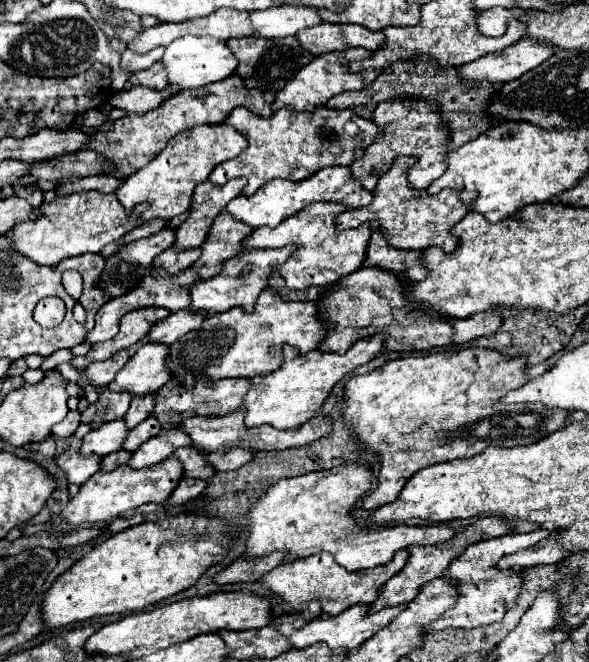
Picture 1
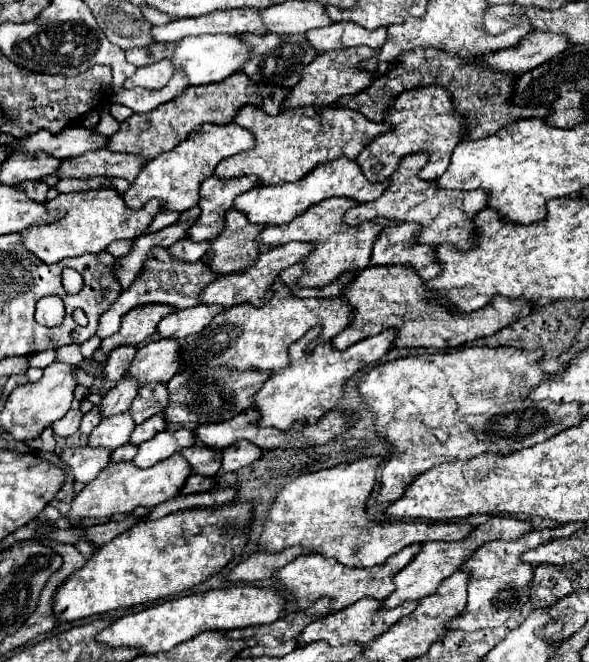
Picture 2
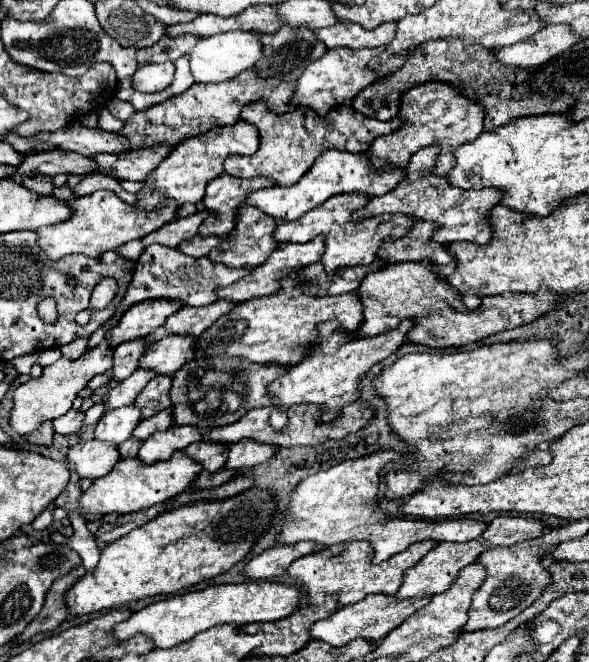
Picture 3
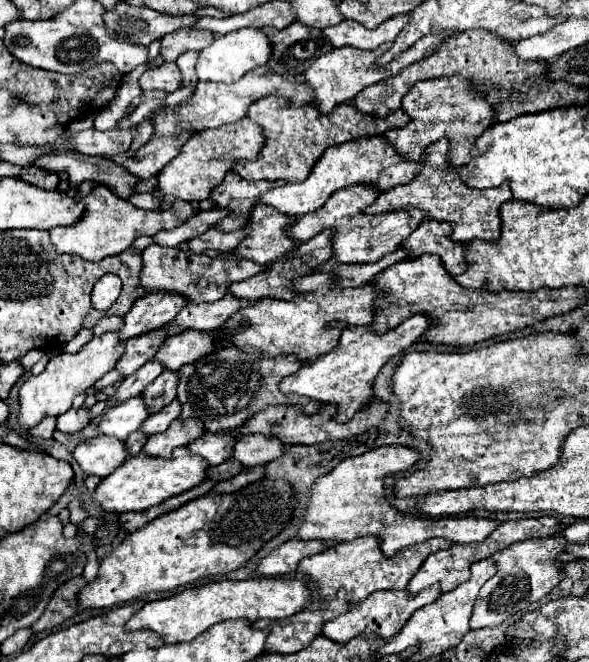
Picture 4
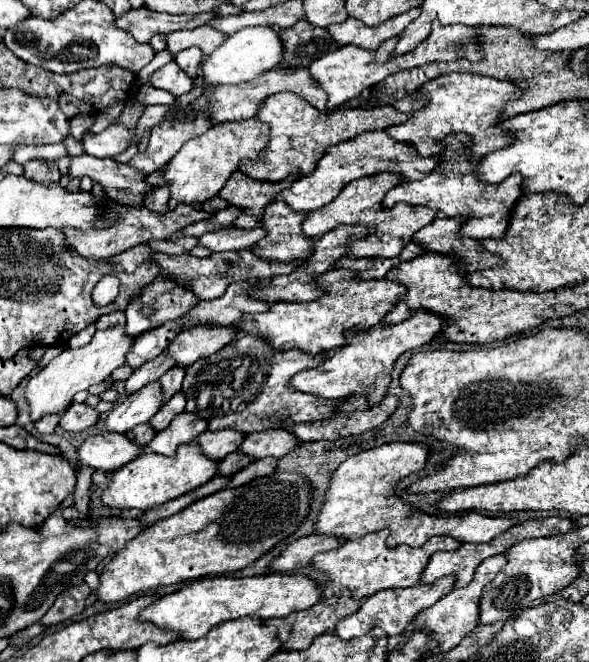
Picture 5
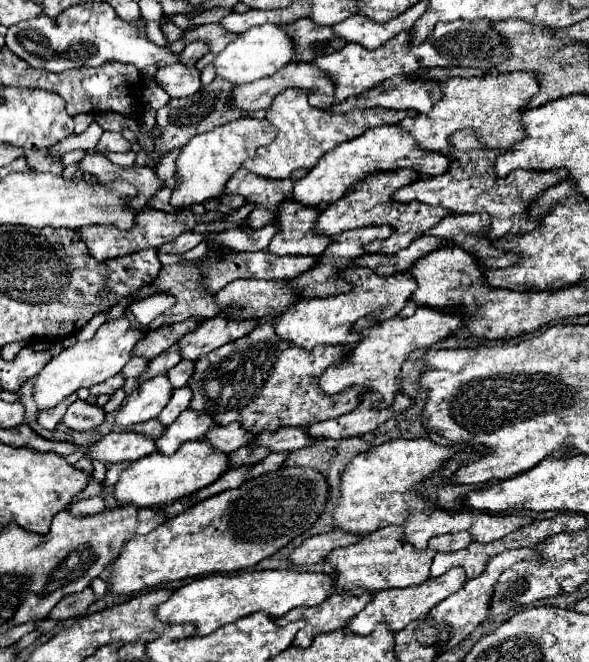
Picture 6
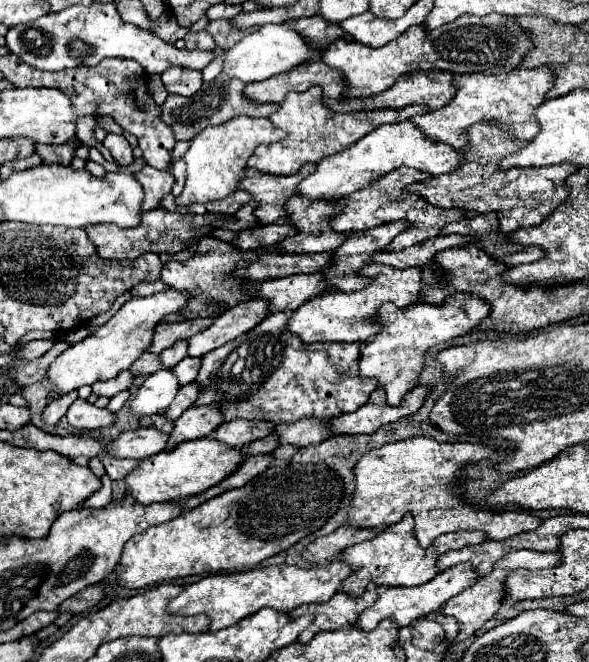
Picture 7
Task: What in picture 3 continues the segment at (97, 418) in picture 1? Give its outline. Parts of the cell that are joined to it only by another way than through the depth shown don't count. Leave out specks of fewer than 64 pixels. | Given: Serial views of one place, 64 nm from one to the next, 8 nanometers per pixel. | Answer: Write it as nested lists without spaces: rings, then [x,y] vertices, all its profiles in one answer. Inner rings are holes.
[[[138,368],[132,376],[128,376],[126,380],[122,380],[118,386],[114,386],[108,392],[108,400],[106,400],[106,408],[114,410],[120,406],[128,406],[136,400],[136,396],[140,394],[140,390],[156,376],[156,372],[148,370],[148,368]]]

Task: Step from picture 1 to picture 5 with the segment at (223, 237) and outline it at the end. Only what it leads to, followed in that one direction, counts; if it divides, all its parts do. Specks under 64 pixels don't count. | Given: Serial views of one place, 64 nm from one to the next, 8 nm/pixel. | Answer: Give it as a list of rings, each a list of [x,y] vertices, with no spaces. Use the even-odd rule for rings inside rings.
[[[276,200],[266,206],[262,216],[262,226],[268,228],[268,236],[252,248],[256,256],[280,262],[304,260],[308,252],[312,252],[312,238],[302,234],[302,224],[306,220],[306,212],[292,212],[292,208],[284,206],[282,200]]]

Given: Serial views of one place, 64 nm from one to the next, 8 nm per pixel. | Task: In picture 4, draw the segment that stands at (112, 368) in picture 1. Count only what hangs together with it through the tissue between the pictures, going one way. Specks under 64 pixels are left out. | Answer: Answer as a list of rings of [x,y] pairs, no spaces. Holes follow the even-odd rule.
[[[158,328],[152,330],[148,334],[130,338],[126,342],[126,352],[124,356],[118,360],[116,368],[124,374],[130,376],[132,372],[136,372],[142,364],[146,364],[148,360],[154,358],[154,354],[158,352],[158,348],[164,344],[164,340],[168,338],[168,330],[166,328]]]

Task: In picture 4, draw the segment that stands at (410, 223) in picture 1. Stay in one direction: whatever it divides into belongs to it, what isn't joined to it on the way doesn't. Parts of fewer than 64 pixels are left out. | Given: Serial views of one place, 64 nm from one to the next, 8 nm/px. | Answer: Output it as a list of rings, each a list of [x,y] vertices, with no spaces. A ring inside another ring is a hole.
[[[442,138],[436,144],[432,144],[432,148],[428,148],[428,152],[422,158],[422,172],[420,176],[416,176],[416,180],[404,184],[404,186],[396,186],[392,190],[386,190],[378,196],[378,200],[368,208],[368,214],[382,214],[382,212],[392,212],[396,208],[420,208],[428,214],[428,218],[434,220],[444,220],[452,224],[452,240],[456,242],[470,242],[474,238],[482,238],[482,240],[496,240],[500,236],[500,206],[508,200],[512,200],[512,190],[510,184],[502,184],[498,188],[470,188],[462,182],[458,168],[448,166],[448,140]]]

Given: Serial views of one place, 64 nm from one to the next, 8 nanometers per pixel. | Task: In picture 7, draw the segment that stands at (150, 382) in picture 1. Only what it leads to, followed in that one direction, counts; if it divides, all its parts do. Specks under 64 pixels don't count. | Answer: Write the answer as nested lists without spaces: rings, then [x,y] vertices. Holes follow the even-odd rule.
[[[248,300],[228,308],[224,314],[214,318],[212,326],[204,332],[192,336],[188,340],[188,354],[190,356],[204,356],[214,348],[224,346],[226,342],[246,334],[256,324],[260,324],[268,314],[268,300]]]

